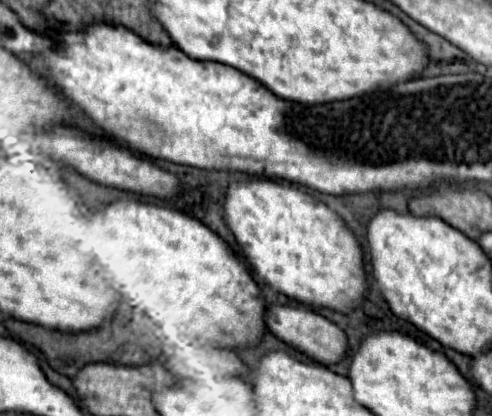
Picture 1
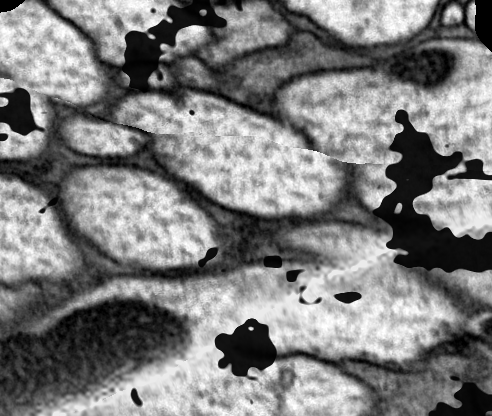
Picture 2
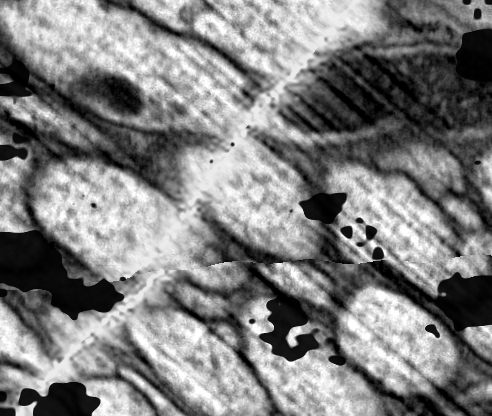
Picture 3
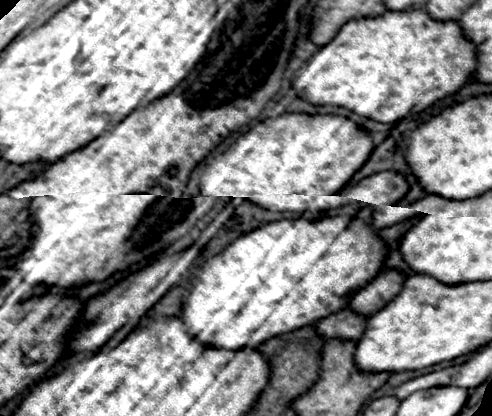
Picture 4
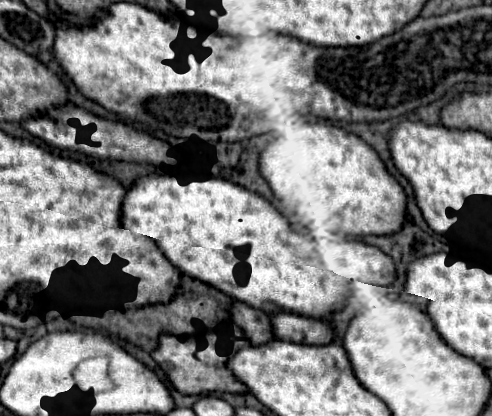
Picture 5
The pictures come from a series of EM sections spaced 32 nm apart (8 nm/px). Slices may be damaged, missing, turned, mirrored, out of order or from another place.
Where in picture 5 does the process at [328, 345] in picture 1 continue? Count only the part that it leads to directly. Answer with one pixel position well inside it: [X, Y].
[359, 264]

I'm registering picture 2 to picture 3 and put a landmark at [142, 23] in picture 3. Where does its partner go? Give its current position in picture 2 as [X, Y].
[327, 351]

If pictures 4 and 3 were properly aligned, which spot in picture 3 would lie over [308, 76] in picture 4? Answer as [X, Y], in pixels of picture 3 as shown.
[337, 166]

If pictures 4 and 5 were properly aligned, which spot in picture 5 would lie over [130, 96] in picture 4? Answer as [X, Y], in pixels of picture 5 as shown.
[283, 17]

